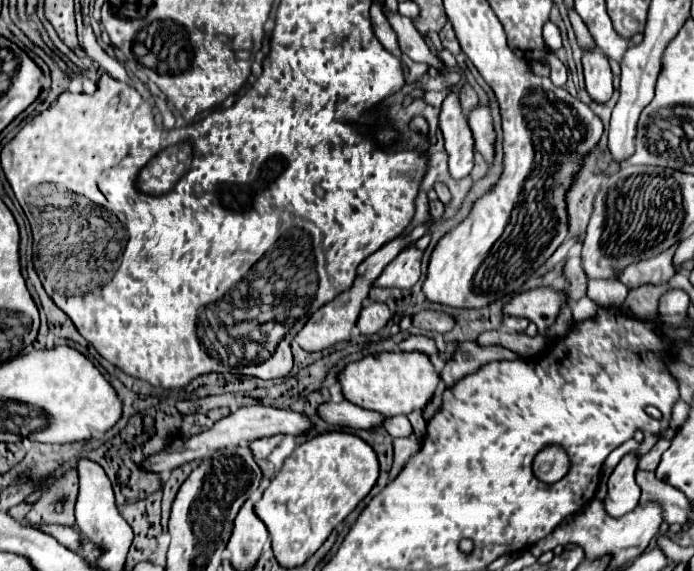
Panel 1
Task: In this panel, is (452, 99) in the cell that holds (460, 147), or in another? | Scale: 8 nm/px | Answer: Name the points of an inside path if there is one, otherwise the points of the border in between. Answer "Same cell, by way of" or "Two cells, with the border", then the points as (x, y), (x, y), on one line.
Same cell, by way of (455, 123)

